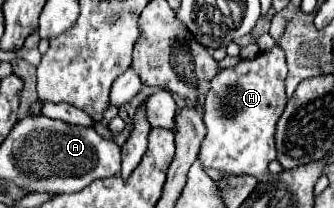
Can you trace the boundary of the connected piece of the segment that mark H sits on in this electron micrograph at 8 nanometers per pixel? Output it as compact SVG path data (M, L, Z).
M280 47L262 51L256 59L242 59L236 67L222 69L210 81L210 91L204 103L204 125L208 129L202 149L202 167L214 167L226 175L268 175L270 161L276 159L276 123L288 103L284 79L288 67Z

